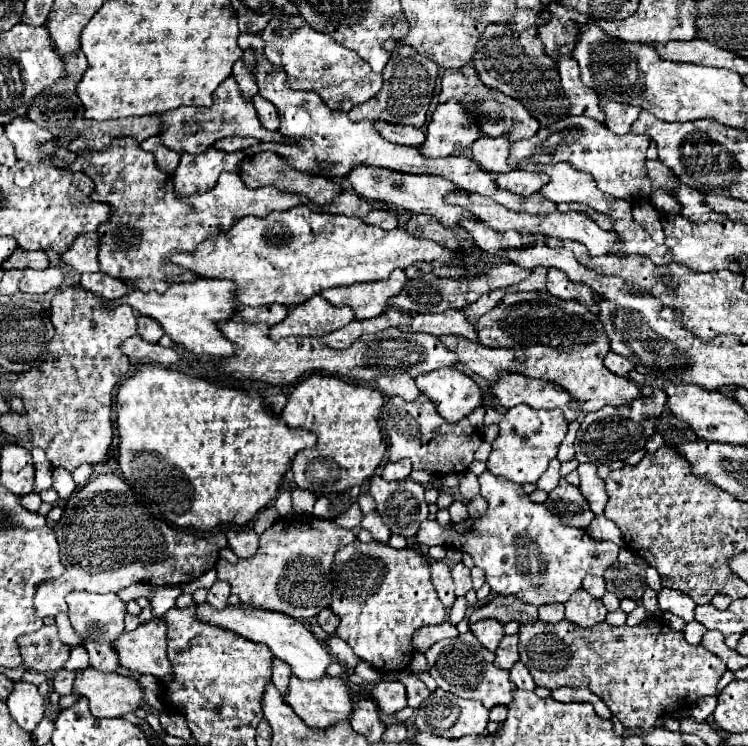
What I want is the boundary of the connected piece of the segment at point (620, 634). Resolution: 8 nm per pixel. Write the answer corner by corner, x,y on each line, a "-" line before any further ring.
562,619
560,623
524,623
520,625
520,661
528,665
538,687
558,689
558,687
572,687
572,689
590,689
596,693
608,709
622,721
628,729
652,729
654,721
664,715
672,713
678,707
696,703
700,697
718,695
718,681
726,671
722,659
712,655
702,645
690,645
684,639
682,631
674,631
668,625
644,621
640,625
622,625
614,627
606,621
594,625
592,629
580,629
570,621

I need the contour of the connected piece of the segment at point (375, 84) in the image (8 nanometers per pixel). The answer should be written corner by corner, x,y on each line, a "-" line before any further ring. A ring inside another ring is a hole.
300,15
272,17
272,21
262,31
262,39
266,43
266,47
264,47
266,59
286,73
286,81
288,81
290,89
314,91
314,93
318,93
322,97
322,101
330,109
338,109
338,111
346,111
348,113
352,107
372,99
380,91
380,87
382,87
382,73
374,73
364,61
360,61
360,57
354,51
344,49
340,43
332,41
332,37
314,31

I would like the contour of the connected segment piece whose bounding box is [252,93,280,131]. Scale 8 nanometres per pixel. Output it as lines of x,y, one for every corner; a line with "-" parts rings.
256,93
254,95
254,105
256,105
256,111
258,111
258,117
260,117
260,121
264,123
264,127
266,129
272,129
272,131
276,131
278,127
280,127
280,117
278,117
278,109
268,101
268,99
264,99
260,93

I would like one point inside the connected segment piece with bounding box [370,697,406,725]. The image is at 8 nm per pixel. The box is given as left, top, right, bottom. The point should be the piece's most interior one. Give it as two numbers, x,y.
391,719

